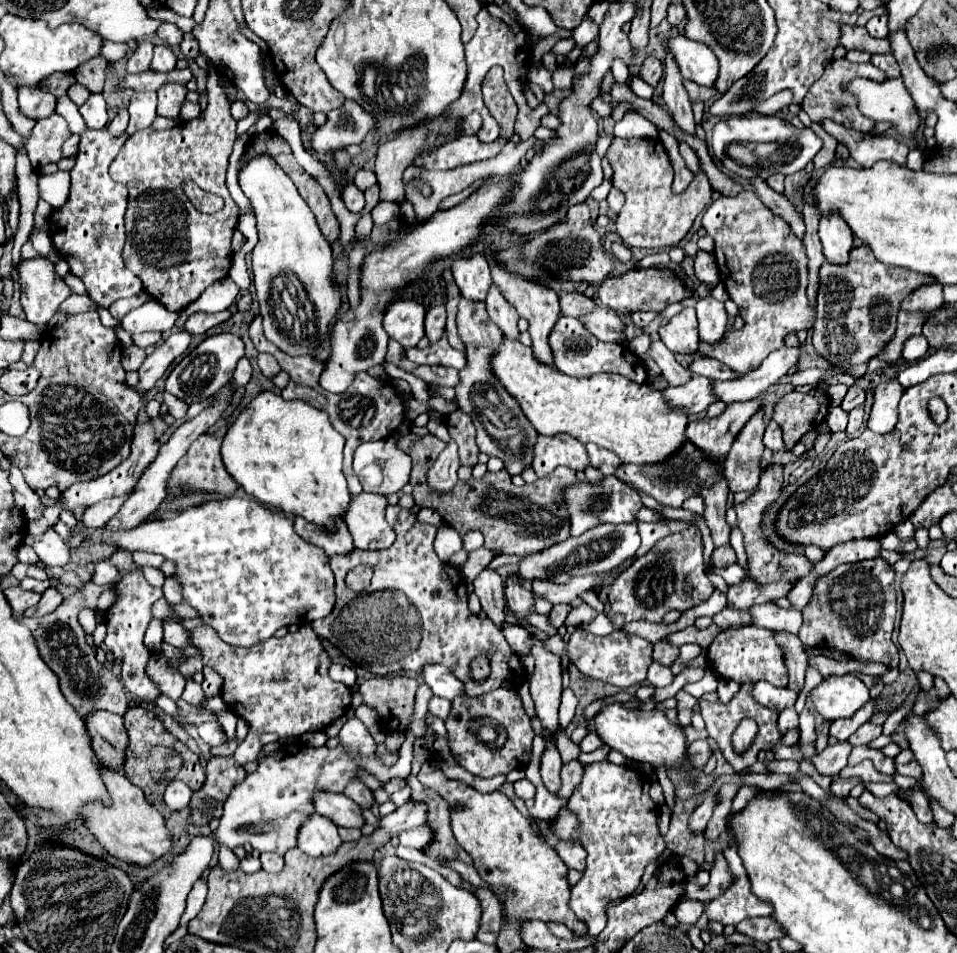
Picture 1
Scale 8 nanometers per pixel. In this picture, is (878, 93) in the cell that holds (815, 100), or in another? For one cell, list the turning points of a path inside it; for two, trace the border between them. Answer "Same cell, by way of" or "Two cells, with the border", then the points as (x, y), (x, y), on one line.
Two cells, with the border (876, 123), (871, 118), (861, 114), (857, 97), (851, 91), (848, 91), (846, 87), (849, 82), (856, 79), (867, 79), (878, 83), (888, 80)

